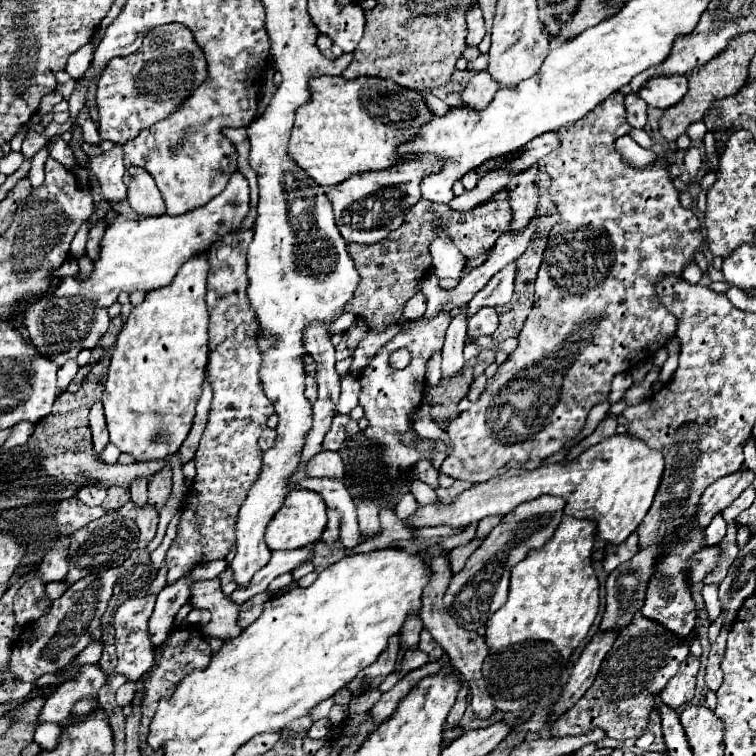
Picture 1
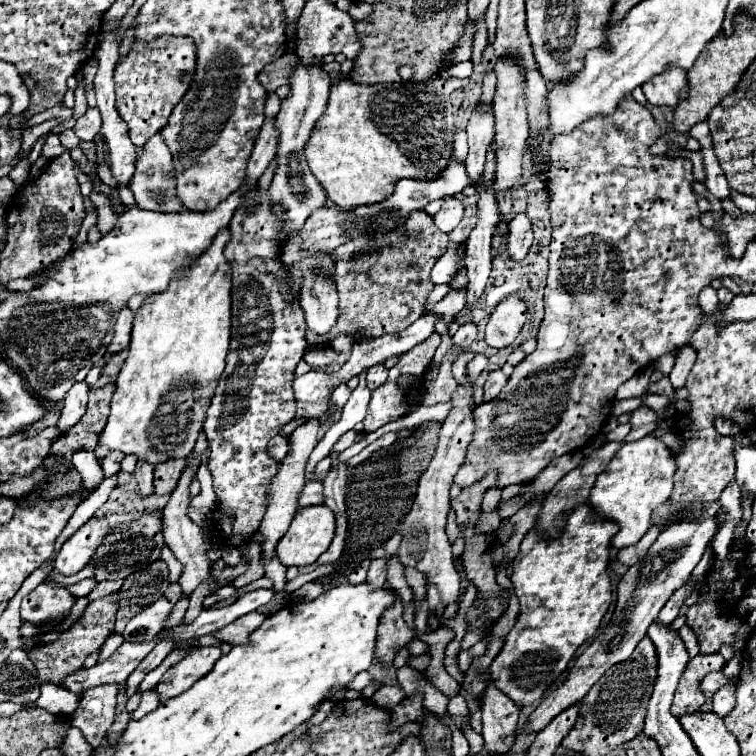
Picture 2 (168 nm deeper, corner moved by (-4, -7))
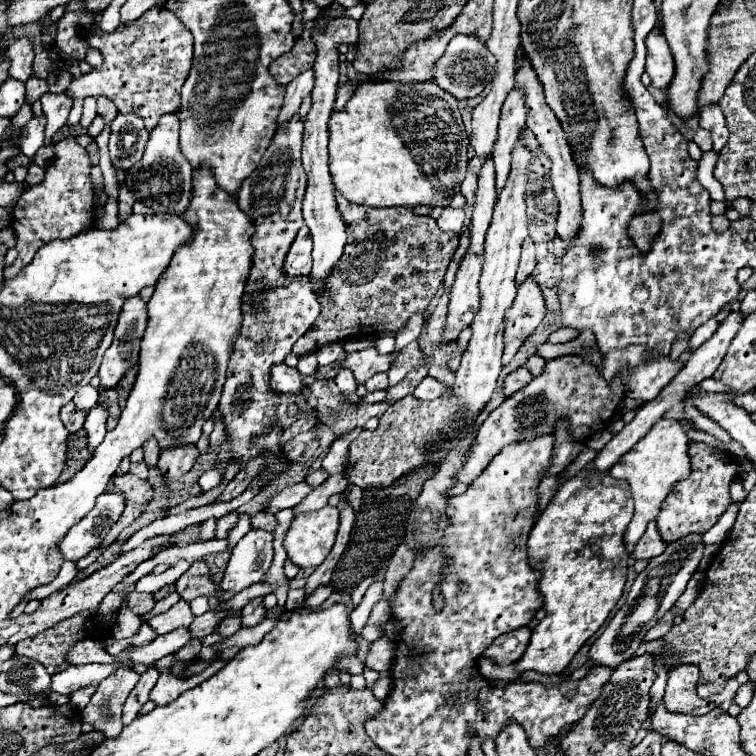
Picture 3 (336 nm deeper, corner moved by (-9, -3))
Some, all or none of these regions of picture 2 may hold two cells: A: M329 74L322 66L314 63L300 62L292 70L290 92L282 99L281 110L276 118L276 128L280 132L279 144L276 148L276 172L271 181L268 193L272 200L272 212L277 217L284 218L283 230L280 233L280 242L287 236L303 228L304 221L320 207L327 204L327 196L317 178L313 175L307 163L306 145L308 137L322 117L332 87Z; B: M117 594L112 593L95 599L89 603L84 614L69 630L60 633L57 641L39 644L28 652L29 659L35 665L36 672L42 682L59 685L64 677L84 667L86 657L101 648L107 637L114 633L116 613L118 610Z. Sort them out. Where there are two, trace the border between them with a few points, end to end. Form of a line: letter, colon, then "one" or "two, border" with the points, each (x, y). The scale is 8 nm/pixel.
A: one
B: one

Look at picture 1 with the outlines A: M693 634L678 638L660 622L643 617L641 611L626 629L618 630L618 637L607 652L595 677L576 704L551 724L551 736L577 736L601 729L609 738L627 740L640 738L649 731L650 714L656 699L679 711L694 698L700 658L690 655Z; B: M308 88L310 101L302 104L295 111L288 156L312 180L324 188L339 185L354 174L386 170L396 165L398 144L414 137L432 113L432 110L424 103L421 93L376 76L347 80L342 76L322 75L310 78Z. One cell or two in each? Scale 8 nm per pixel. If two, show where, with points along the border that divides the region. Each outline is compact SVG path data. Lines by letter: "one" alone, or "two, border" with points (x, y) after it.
A: two, border (690, 655), (678, 666), (676, 672), (660, 690), (660, 698)
B: one

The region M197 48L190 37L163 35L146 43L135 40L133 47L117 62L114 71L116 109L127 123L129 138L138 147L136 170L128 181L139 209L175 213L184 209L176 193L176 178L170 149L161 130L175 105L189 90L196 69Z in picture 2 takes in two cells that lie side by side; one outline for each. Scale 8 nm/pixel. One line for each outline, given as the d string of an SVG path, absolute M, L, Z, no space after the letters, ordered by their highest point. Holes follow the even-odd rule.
M163 35L146 43L135 40L114 71L116 109L127 123L129 138L141 151L148 139L167 125L175 105L189 90L196 69L197 48L190 37Z
M155 133L148 139L142 150L139 151L135 166L135 173L128 181L128 186L133 192L133 198L139 209L163 213L175 213L184 209L183 202L178 199L178 193L176 193L176 178L170 149L161 133Z

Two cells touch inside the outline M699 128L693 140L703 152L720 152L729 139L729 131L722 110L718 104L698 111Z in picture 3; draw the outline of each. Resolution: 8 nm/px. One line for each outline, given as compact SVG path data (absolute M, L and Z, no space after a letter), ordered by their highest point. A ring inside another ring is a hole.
M718 104L704 107L698 111L699 128L711 133L714 152L720 152L729 139L729 131L722 110Z
M698 128L698 131L694 134L693 140L703 152L713 150L713 139L709 131Z

